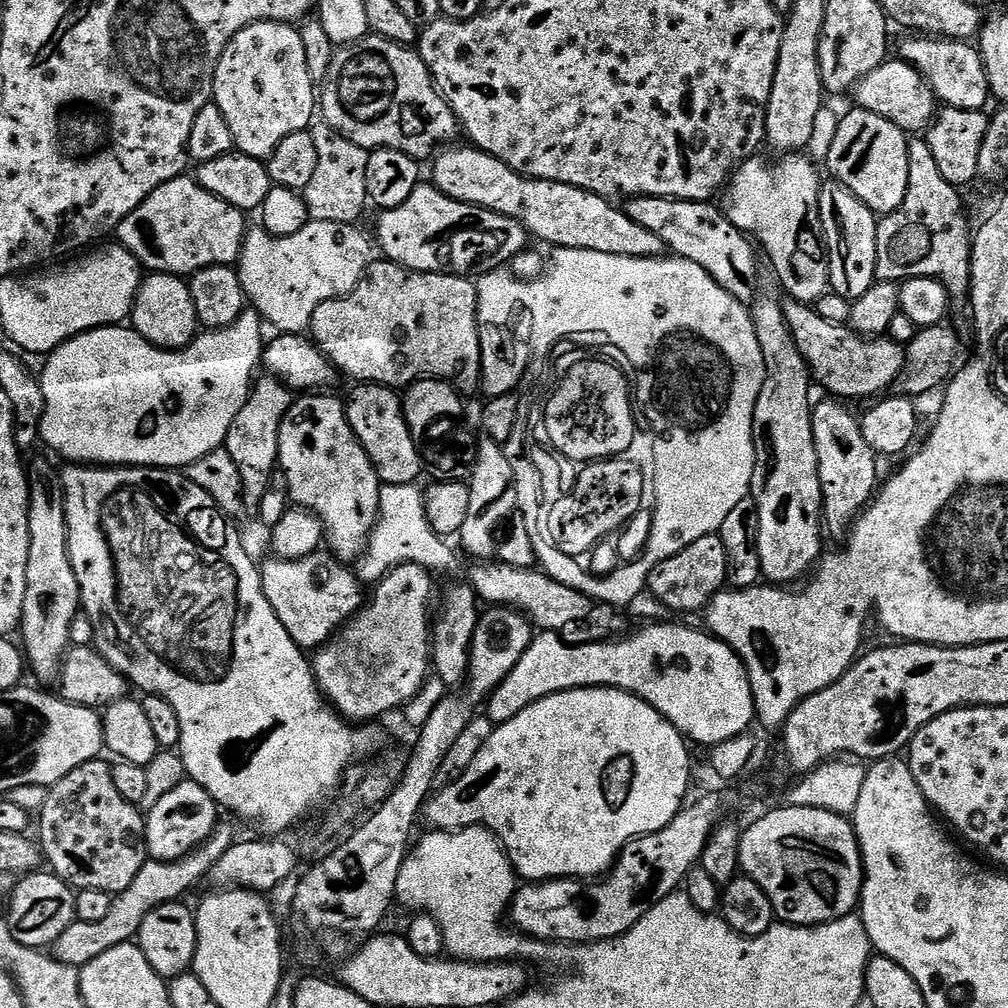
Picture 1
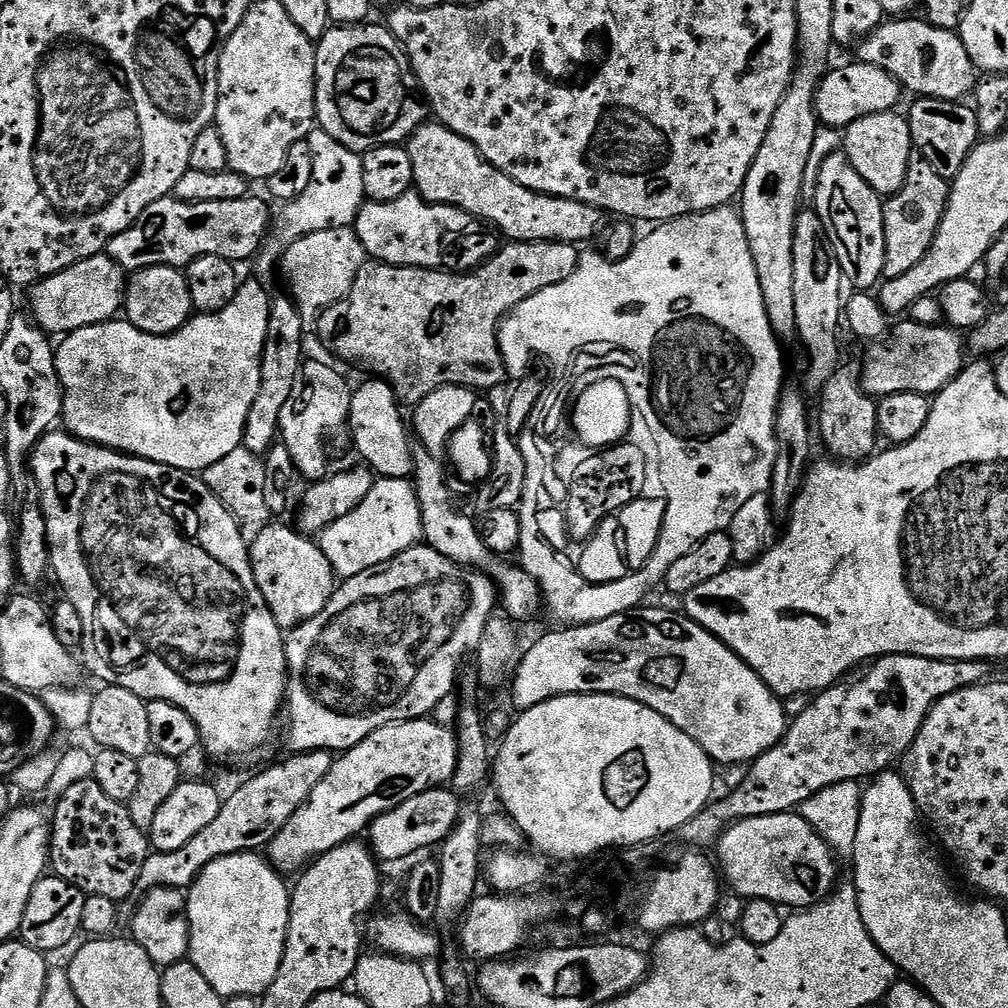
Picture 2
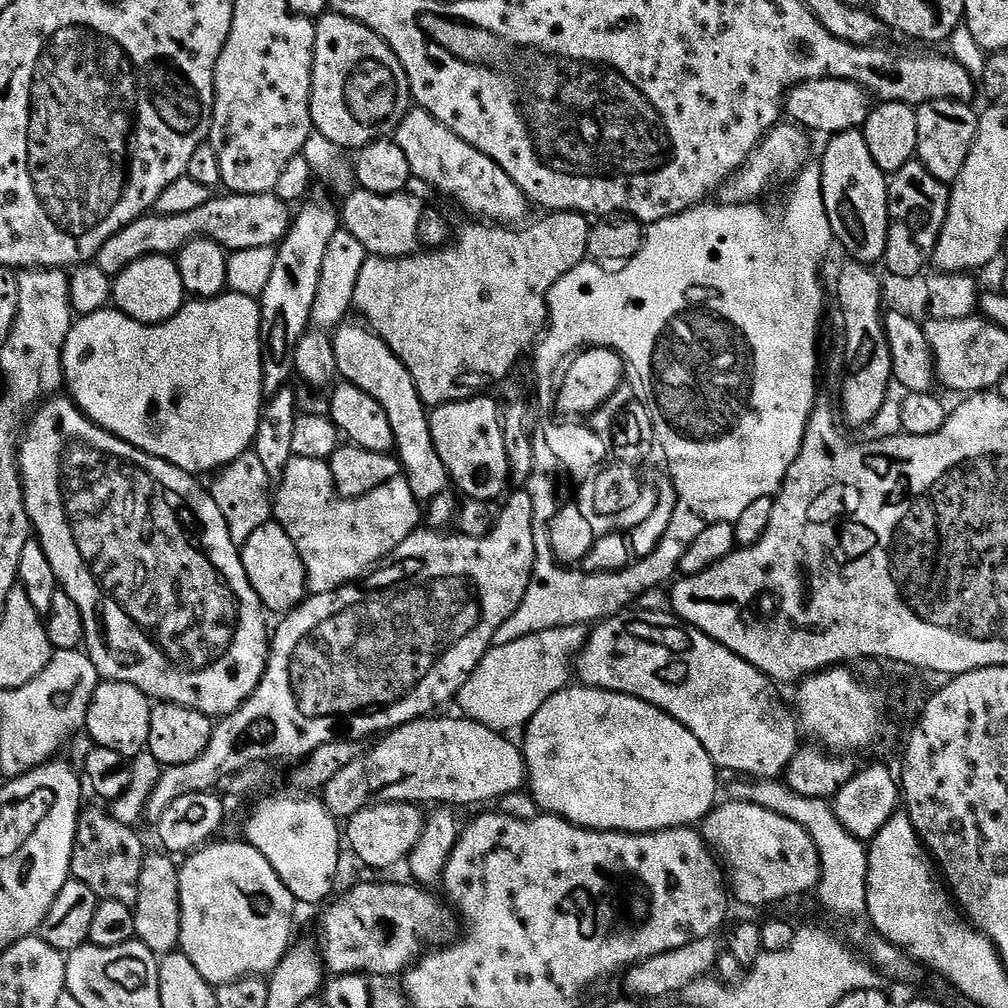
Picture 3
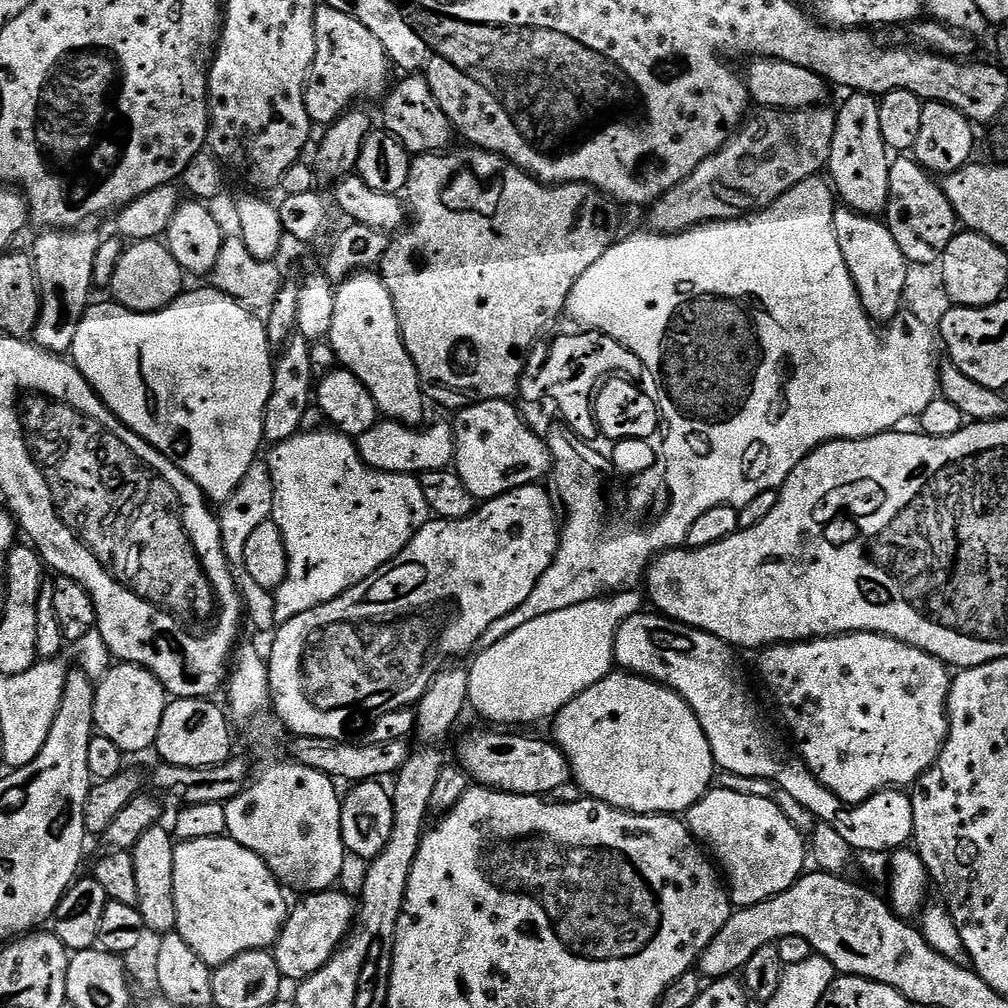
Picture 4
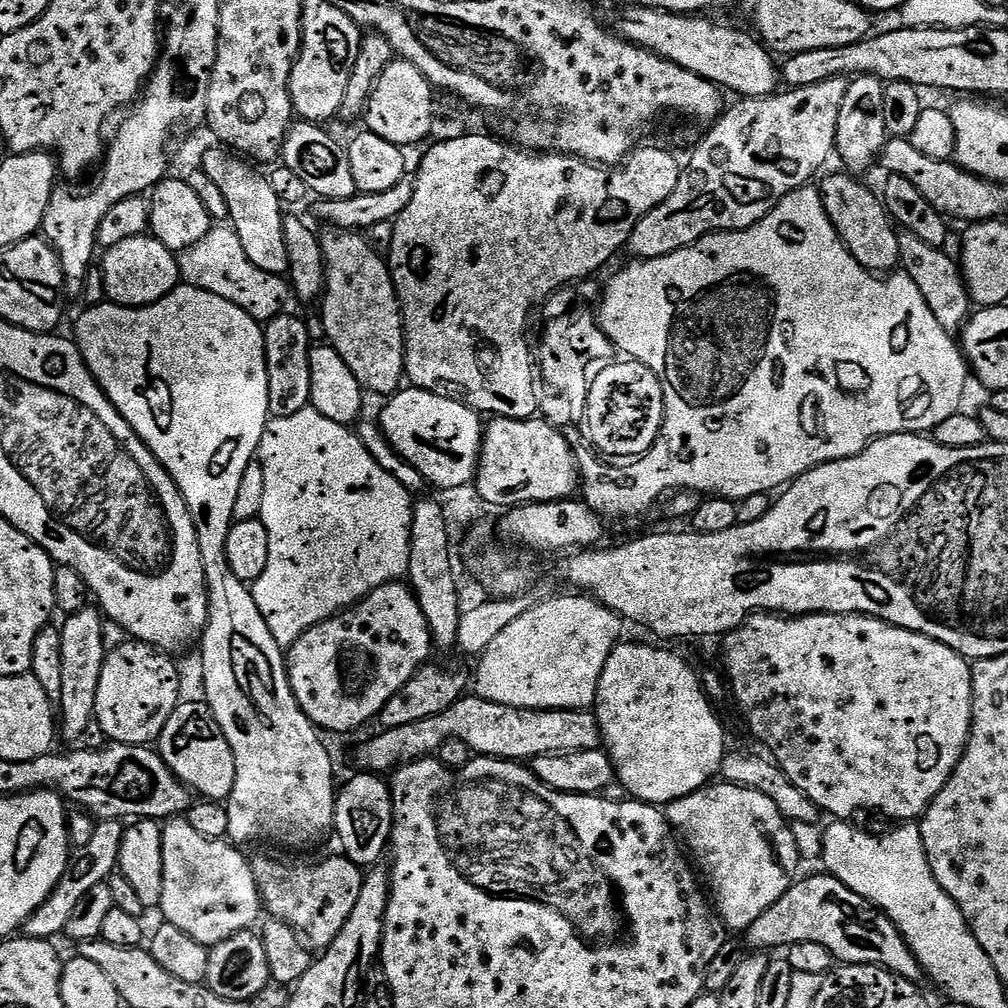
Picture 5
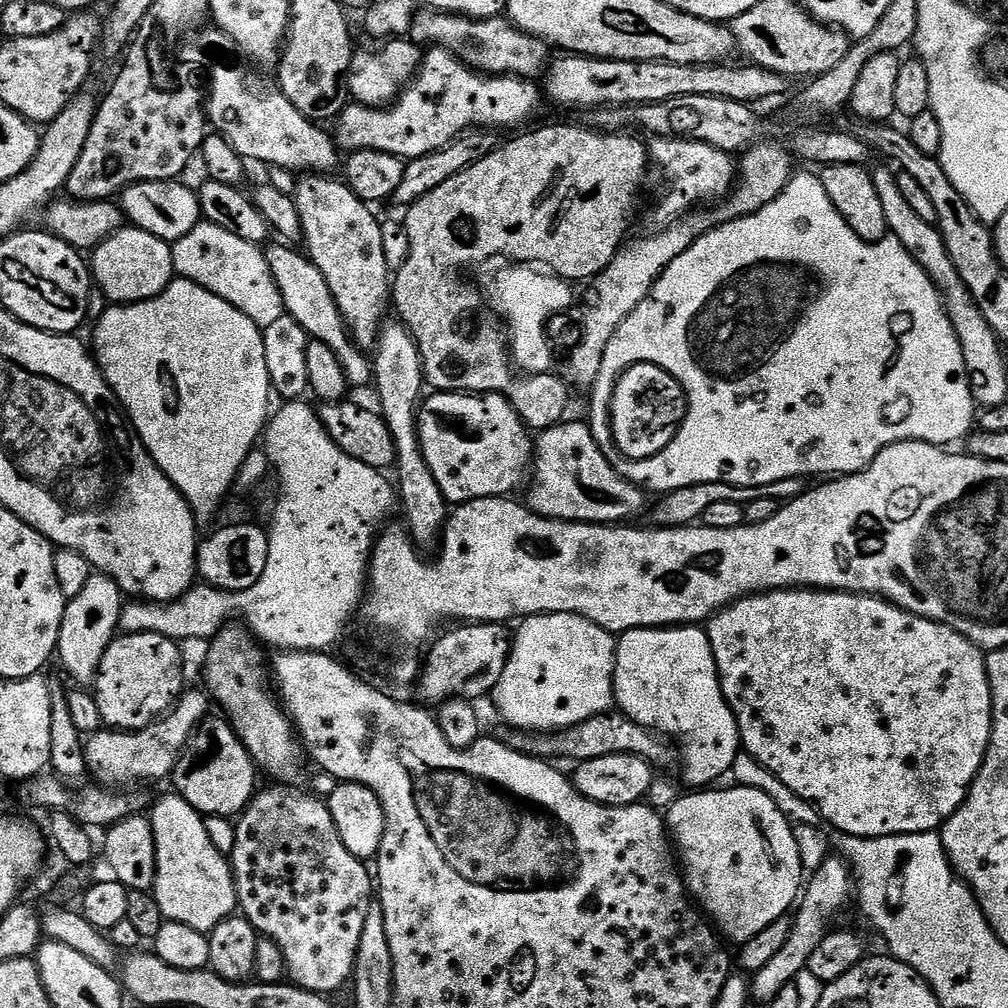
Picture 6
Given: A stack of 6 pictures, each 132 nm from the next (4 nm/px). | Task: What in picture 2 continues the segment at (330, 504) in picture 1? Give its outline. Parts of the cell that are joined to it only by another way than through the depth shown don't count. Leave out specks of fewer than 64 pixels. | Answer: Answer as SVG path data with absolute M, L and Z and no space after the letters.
M311 358L301 363L294 390L286 406L282 406L278 436L290 450L296 471L305 481L315 482L329 475L328 435L347 425L353 391L353 385L348 385L347 378L338 369Z

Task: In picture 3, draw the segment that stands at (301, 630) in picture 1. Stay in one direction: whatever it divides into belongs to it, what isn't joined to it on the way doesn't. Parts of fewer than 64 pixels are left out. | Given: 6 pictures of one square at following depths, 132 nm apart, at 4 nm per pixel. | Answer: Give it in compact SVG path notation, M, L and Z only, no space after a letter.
M269 522L259 526L242 545L240 557L246 570L246 578L250 578L250 586L254 586L258 598L269 613L287 614L306 598L308 579L304 563L294 542L280 524Z

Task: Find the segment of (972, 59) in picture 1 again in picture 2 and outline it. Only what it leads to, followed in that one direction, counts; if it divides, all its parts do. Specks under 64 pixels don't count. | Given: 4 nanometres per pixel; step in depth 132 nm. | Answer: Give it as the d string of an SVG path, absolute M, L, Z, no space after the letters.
M888 18L878 25L869 36L855 45L855 59L862 64L878 66L880 70L886 70L888 74L899 81L901 89L908 88L917 97L938 98L939 100L965 99L964 95L971 93L978 83L978 69L972 64L970 54L966 54L966 46L960 41L959 35L953 29L939 28L929 24L927 19L908 20L912 18Z

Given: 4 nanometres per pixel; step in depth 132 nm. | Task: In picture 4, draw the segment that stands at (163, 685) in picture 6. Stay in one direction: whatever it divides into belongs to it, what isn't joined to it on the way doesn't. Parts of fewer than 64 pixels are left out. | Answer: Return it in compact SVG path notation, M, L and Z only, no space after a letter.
M117 663L96 684L94 718L96 732L110 738L125 754L151 749L158 738L158 726L162 726L162 714L170 697L162 682L150 674L150 670L136 664Z

